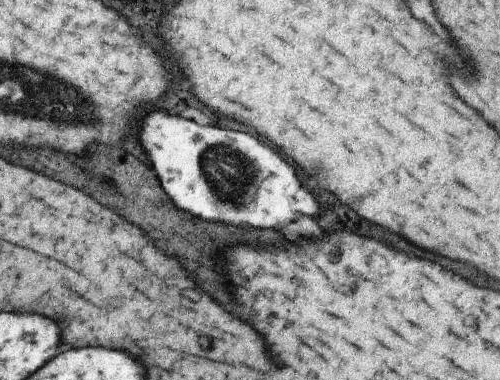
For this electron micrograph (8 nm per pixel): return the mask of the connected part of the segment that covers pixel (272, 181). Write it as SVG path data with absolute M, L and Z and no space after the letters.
M152 112L146 116L140 128L140 144L146 150L154 174L162 184L168 198L186 214L206 220L232 226L246 226L254 230L280 228L288 222L294 222L296 216L318 216L316 198L298 182L294 168L268 144L260 142L256 136L246 132L224 130L218 126L200 126L192 120L178 116L168 116L166 112Z

